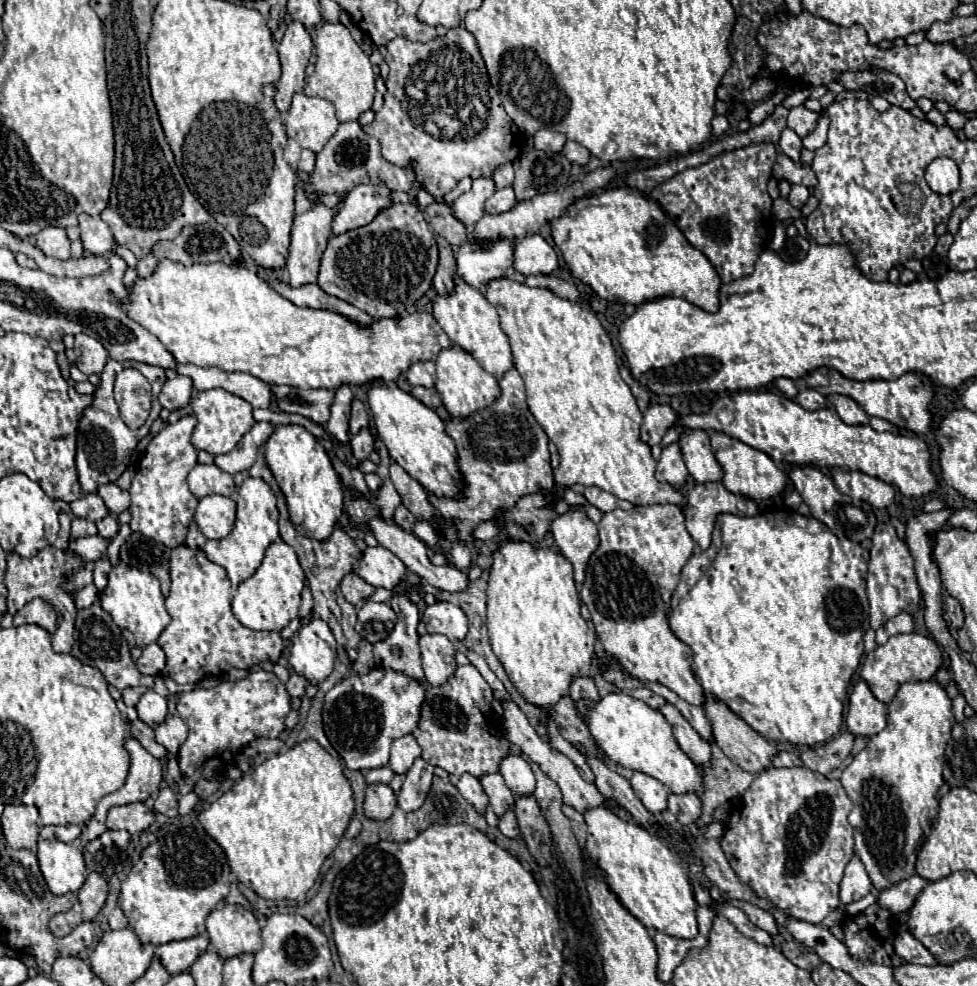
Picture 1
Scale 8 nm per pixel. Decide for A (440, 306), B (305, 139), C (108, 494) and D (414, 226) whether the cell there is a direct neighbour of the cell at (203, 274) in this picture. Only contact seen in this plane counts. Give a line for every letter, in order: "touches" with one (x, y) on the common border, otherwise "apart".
A: touches (441, 327)
B: apart
C: apart
D: touches (391, 317)

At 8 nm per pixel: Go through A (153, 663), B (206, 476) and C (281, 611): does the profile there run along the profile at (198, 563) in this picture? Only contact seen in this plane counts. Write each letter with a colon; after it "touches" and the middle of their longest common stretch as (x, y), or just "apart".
A: touches (164, 654)
B: apart
C: touches (241, 622)

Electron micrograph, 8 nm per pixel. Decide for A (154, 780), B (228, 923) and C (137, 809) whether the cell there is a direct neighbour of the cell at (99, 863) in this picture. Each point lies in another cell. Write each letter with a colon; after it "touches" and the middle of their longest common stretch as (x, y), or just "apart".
A: touches (96, 837)
B: apart
C: touches (122, 829)

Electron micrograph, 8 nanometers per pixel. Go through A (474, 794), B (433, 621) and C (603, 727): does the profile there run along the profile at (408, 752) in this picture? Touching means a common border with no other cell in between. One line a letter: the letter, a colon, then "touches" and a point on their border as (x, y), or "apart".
A: apart
B: apart
C: apart

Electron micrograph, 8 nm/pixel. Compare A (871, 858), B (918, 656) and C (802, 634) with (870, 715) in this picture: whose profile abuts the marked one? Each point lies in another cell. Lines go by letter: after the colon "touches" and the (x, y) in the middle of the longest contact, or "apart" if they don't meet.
A: touches (885, 724)
B: touches (872, 691)
C: touches (845, 704)

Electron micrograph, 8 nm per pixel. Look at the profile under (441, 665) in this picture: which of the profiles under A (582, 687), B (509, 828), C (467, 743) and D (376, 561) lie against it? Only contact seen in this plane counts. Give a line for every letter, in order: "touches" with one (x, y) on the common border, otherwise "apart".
A: apart
B: apart
C: touches (445, 680)
D: apart

